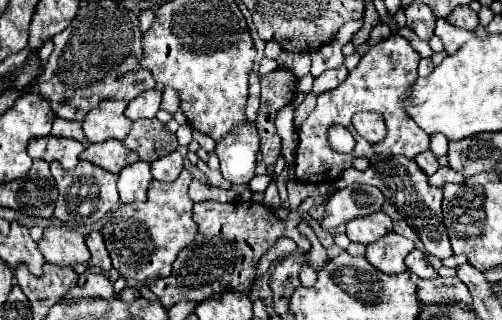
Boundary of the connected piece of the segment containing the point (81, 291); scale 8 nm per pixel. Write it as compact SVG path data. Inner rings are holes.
M88 271L88 281L84 287L76 287L72 289L72 293L68 297L72 299L88 299L88 297L102 297L102 299L110 299L114 297L114 289L112 289L112 283L102 275L102 273L96 273L96 271Z

